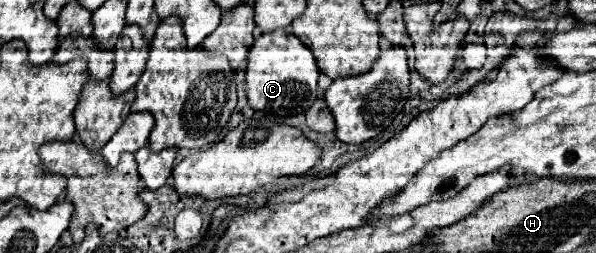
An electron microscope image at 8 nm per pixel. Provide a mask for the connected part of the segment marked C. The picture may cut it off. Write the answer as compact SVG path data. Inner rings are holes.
M289 28L265 32L255 40L249 52L249 66L245 72L249 106L275 116L293 116L305 112L317 98L317 78L319 68L313 52L307 50L307 46Z

